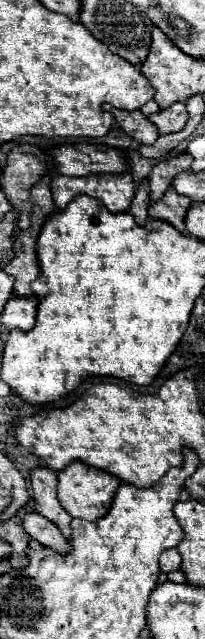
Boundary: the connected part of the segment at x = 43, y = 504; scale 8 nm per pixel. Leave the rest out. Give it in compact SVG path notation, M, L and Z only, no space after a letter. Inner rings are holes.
M36 467L30 473L30 485L32 485L32 497L34 497L34 509L36 513L40 513L42 517L46 517L48 521L52 521L66 539L70 539L72 529L70 529L70 521L72 517L62 509L58 497L56 497L56 471L48 469L48 467Z

